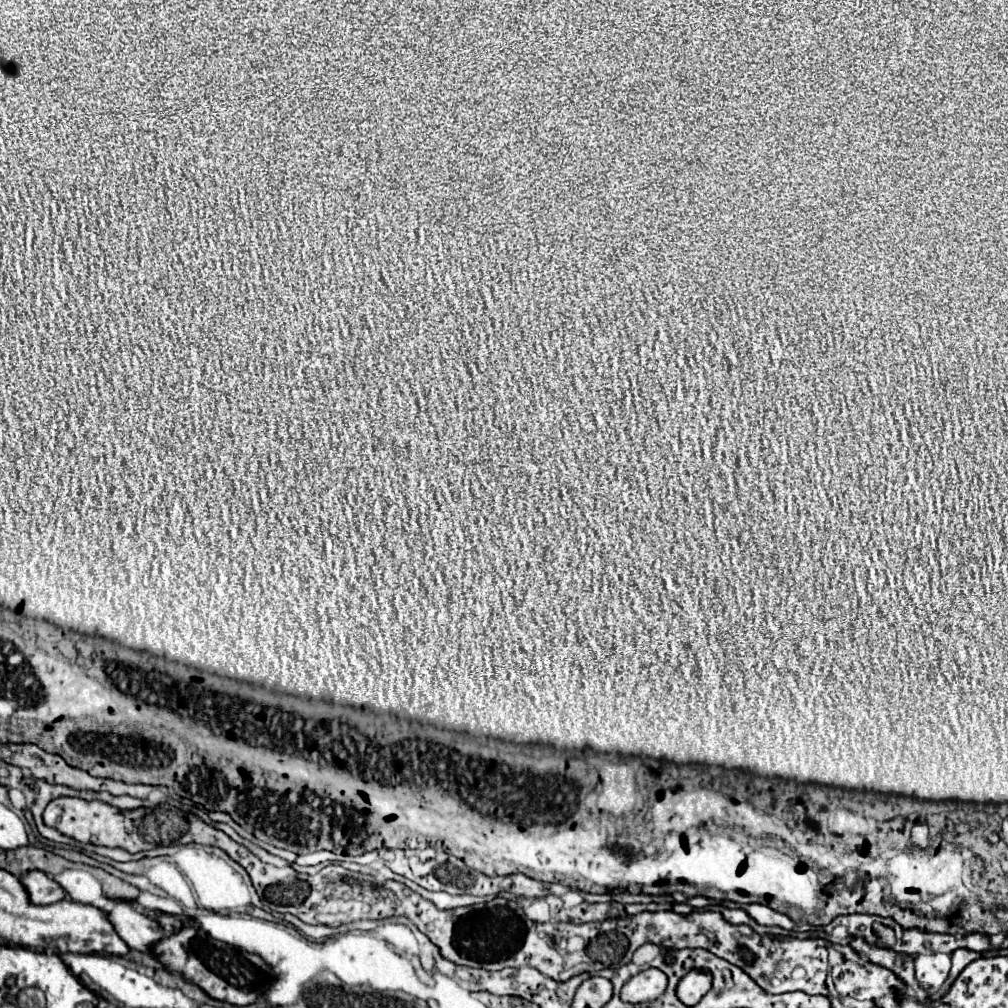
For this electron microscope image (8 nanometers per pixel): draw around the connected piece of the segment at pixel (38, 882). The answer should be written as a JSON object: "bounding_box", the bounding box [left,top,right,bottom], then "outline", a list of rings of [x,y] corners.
{"bounding_box":[20,870,64,906],"outline":[[[32,870],[30,874],[22,876],[20,882],[26,888],[28,898],[30,898],[32,904],[48,906],[48,904],[60,902],[64,898],[64,890],[52,878],[48,878],[44,872]]]}

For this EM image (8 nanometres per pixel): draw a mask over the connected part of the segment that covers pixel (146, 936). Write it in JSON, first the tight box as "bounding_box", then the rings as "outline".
{"bounding_box":[108,902,164,952],"outline":[[[118,902],[110,912],[108,920],[112,922],[118,936],[130,946],[140,952],[148,952],[152,944],[164,938],[162,928],[148,918],[146,914],[134,910],[128,902]]]}

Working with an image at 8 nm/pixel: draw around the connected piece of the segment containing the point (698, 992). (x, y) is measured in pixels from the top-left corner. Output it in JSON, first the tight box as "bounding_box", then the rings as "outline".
{"bounding_box":[676,970,712,1006],"outline":[[[692,970],[680,980],[680,984],[676,988],[676,996],[682,1004],[696,1006],[702,1000],[702,996],[710,990],[710,986],[712,986],[712,974],[710,972]]]}

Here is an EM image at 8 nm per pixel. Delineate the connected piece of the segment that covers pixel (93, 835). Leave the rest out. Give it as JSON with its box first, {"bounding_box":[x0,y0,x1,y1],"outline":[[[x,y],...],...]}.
{"bounding_box":[44,798,138,854],"outline":[[[56,798],[44,810],[44,824],[80,842],[100,844],[108,848],[124,848],[132,854],[138,852],[138,814],[130,814],[130,810],[122,812],[98,800],[86,802],[82,798]]]}

